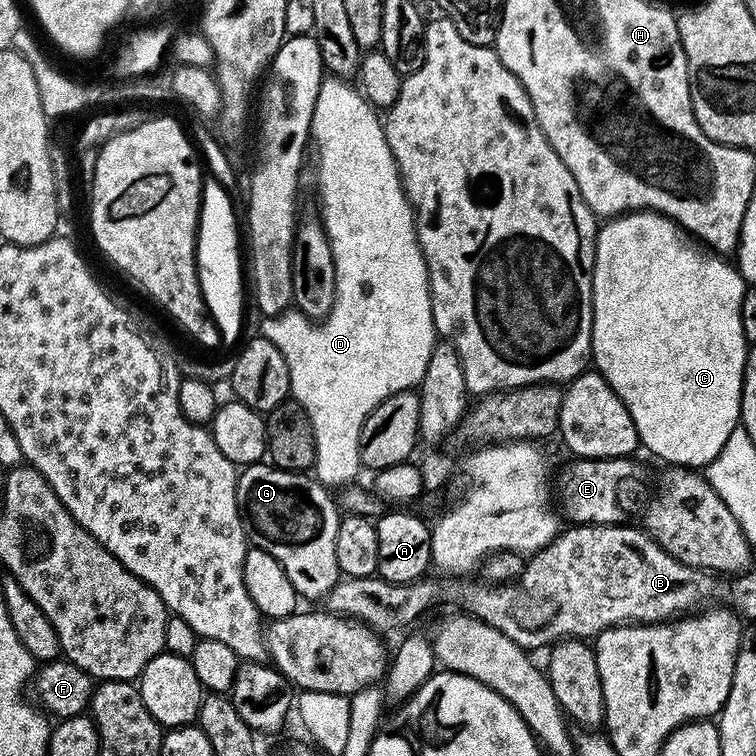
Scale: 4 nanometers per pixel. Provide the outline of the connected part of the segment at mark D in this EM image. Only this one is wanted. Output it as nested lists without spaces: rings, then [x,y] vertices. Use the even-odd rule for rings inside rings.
[[[324,78],[320,84],[320,93],[317,95],[317,102],[314,106],[311,143],[316,143],[316,184],[320,187],[320,212],[319,215],[324,221],[324,229],[328,232],[328,241],[333,253],[356,252],[356,268],[341,267],[338,272],[338,284],[341,289],[348,288],[353,284],[356,287],[356,316],[339,316],[333,314],[319,322],[303,316],[301,312],[287,310],[278,316],[267,317],[265,323],[258,328],[259,335],[264,336],[286,358],[286,366],[290,374],[290,386],[288,387],[291,399],[296,401],[308,413],[309,421],[312,423],[313,436],[316,450],[316,463],[314,467],[315,479],[325,487],[337,488],[349,485],[358,472],[362,470],[363,464],[358,454],[358,438],[366,418],[372,413],[383,400],[390,398],[399,392],[406,392],[415,389],[421,378],[426,374],[426,362],[430,362],[430,354],[438,342],[438,333],[432,321],[432,296],[428,292],[428,267],[424,261],[424,255],[420,249],[420,243],[416,237],[416,217],[412,214],[412,205],[408,203],[408,197],[404,195],[404,185],[400,183],[400,172],[396,169],[396,159],[388,145],[388,139],[384,133],[384,126],[377,109],[365,99],[357,89],[352,89],[347,79]]]

